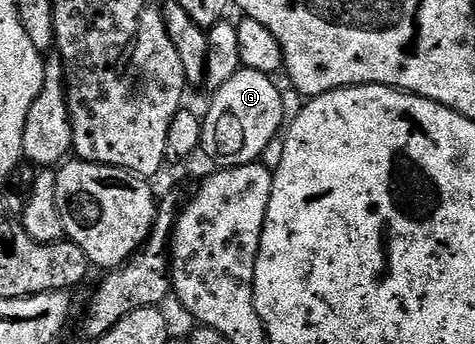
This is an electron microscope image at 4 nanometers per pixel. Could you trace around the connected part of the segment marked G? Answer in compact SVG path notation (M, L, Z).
M240 68L222 87L211 94L212 102L208 105L208 114L203 114L204 143L203 149L207 155L216 161L217 166L231 167L234 165L249 165L251 161L259 161L268 144L276 138L285 124L284 108L280 98L280 85L269 74Z

